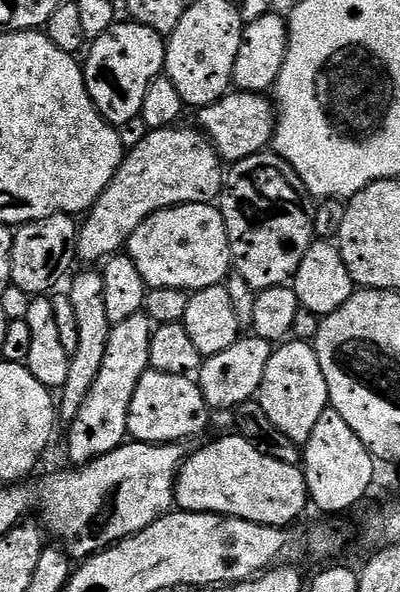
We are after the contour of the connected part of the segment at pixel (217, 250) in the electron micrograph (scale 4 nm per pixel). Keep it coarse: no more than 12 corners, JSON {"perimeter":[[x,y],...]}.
{"perimeter":[[209,203],[148,216],[125,254],[147,288],[193,293],[232,271]]}

